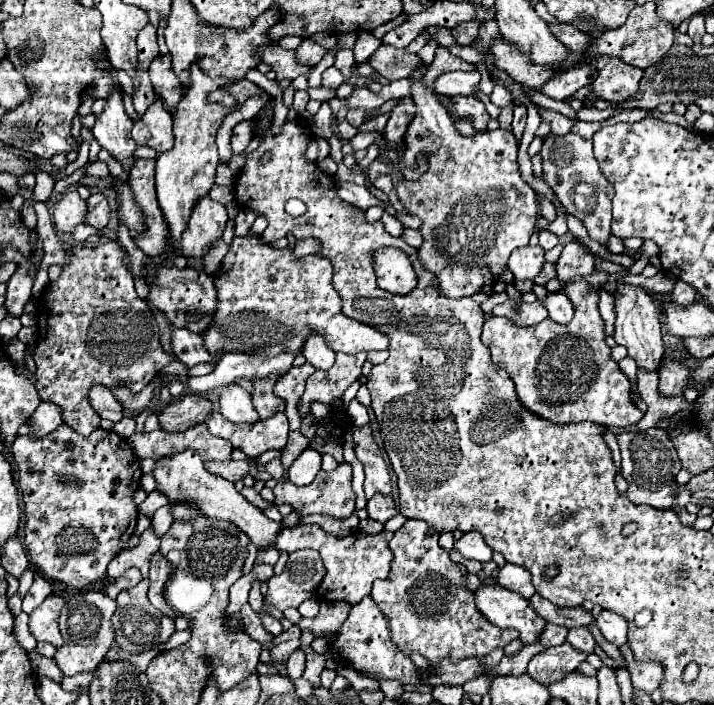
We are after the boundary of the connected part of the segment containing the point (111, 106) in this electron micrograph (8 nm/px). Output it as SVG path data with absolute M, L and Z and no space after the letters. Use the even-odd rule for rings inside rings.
M105 48L97 50L97 54L93 54L93 60L97 62L97 66L101 66L101 70L109 72L111 82L113 82L113 92L107 96L107 104L105 104L103 112L97 116L91 132L93 132L95 140L105 150L109 150L111 156L115 156L125 166L125 170L129 170L135 162L131 158L131 154L135 152L137 144L133 142L133 138L129 138L129 130L131 130L133 122L129 120L129 116L125 114L125 108L123 108L121 84L117 80L117 72L105 60Z

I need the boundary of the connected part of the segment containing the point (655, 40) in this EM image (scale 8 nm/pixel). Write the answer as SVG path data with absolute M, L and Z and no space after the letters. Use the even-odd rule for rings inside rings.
M647 2L643 6L635 6L621 28L607 30L601 36L591 36L585 60L597 58L597 56L611 56L611 58L619 58L631 66L645 70L653 66L655 62L659 62L669 52L669 48L673 46L673 32L675 32L673 24L657 16L657 6L653 2Z

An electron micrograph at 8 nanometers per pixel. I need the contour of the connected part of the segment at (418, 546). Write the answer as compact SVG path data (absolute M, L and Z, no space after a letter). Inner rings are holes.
M405 520L405 524L389 540L389 548L395 556L391 574L387 580L373 582L371 596L389 620L393 642L409 656L411 652L423 654L431 664L439 662L445 656L451 656L455 662L469 656L487 656L493 648L505 648L511 640L517 638L517 630L501 630L489 620L485 620L477 606L471 590L465 588L467 568L449 560L449 554L437 544L437 532L421 520Z

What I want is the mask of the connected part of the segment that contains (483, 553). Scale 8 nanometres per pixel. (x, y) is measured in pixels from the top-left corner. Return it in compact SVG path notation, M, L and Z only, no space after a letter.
M467 532L459 542L455 542L455 550L459 550L465 558L473 558L479 562L489 562L493 550L485 544L479 532Z

